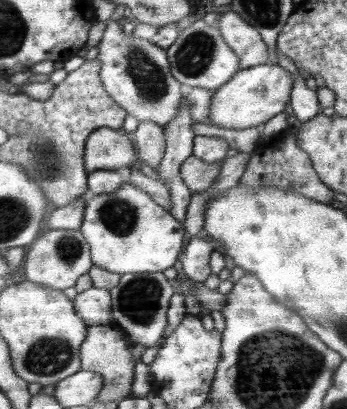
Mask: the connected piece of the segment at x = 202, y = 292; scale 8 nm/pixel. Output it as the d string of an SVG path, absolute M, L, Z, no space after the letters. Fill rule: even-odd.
M175 267L163 270L163 274L170 282L170 286L174 288L174 292L178 292L184 297L186 297L186 294L194 294L203 310L208 308L208 310L220 311L226 307L226 294L221 294L216 289L211 290L203 282L188 279L185 282L178 283L180 280L178 280L178 272Z

